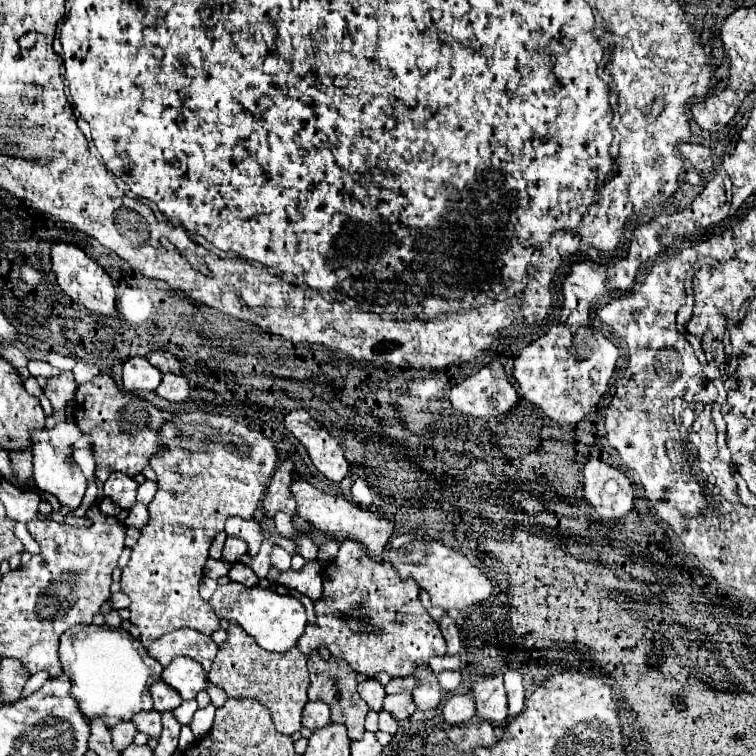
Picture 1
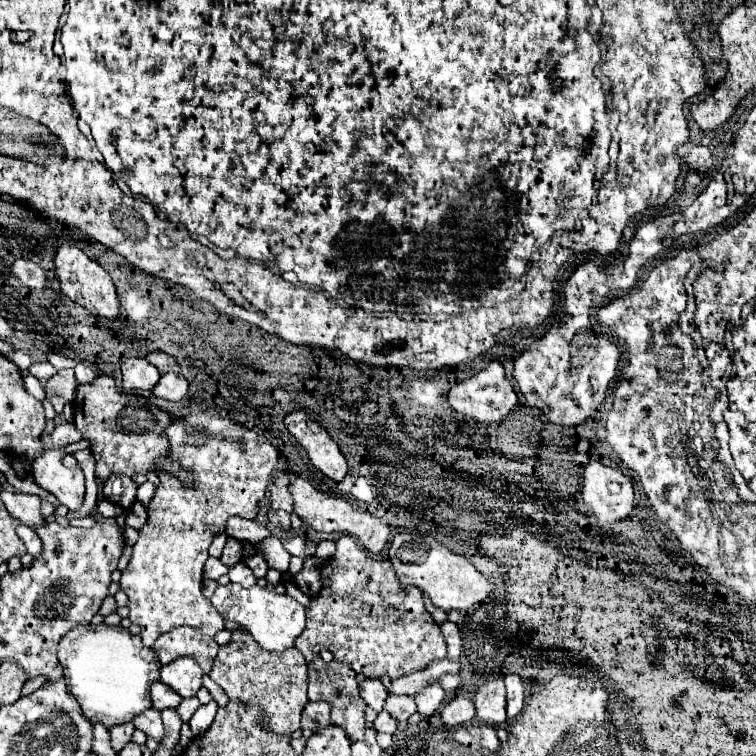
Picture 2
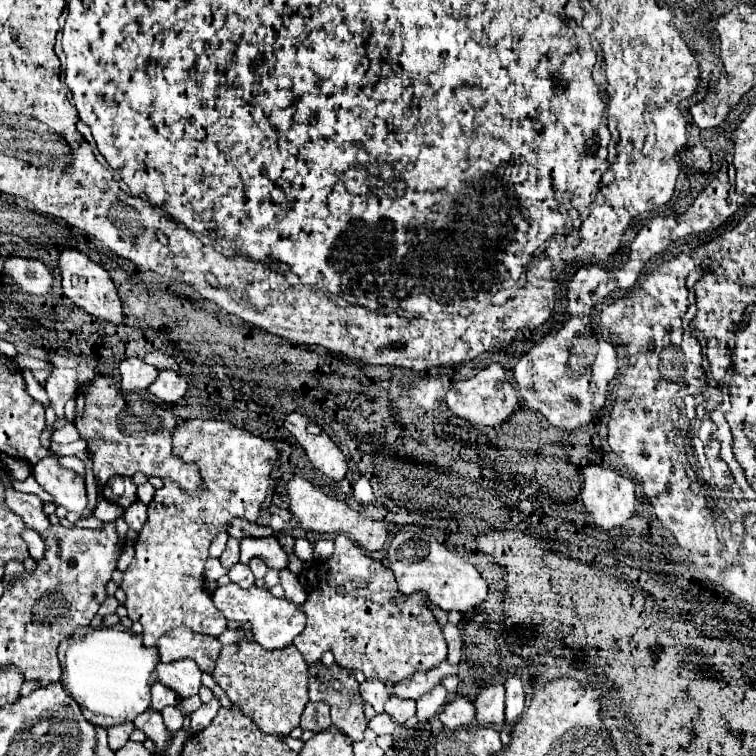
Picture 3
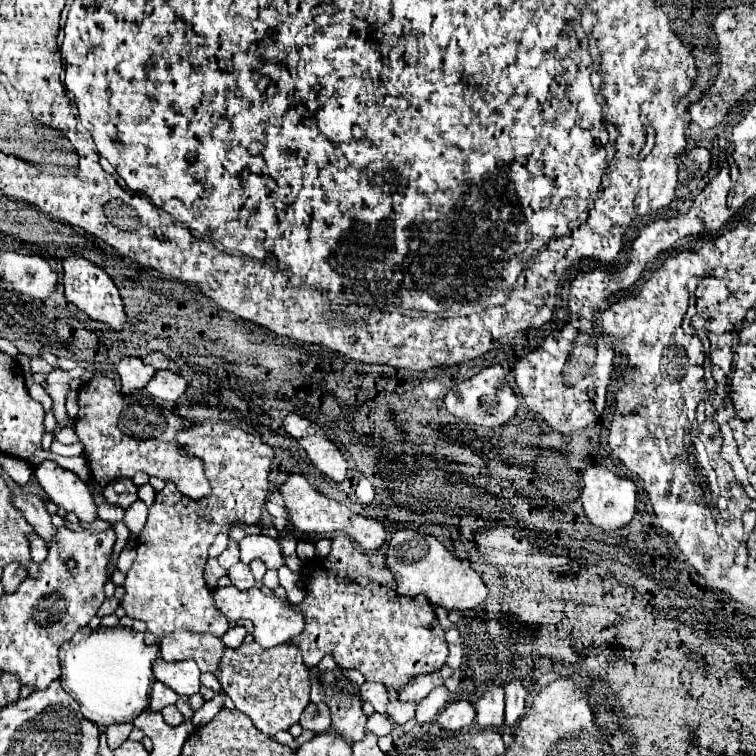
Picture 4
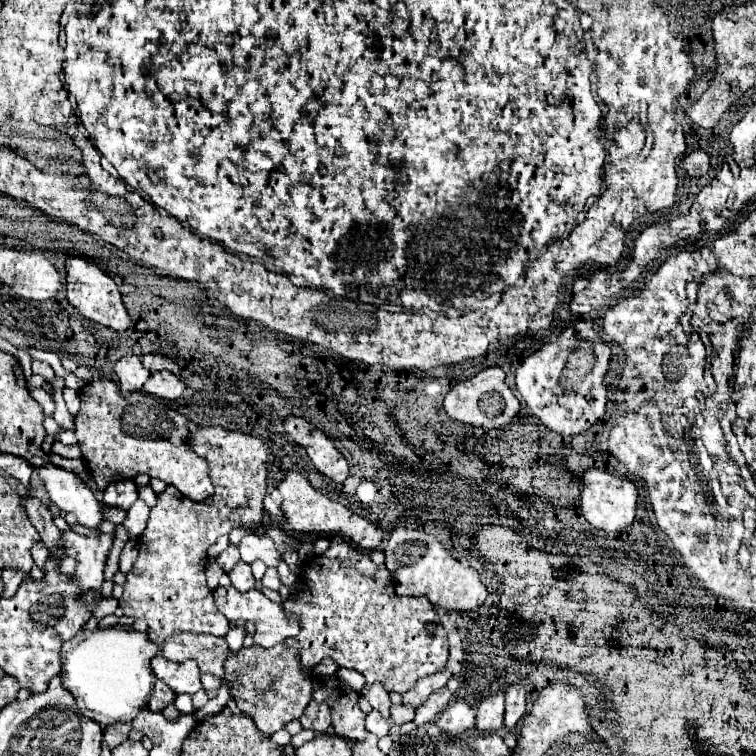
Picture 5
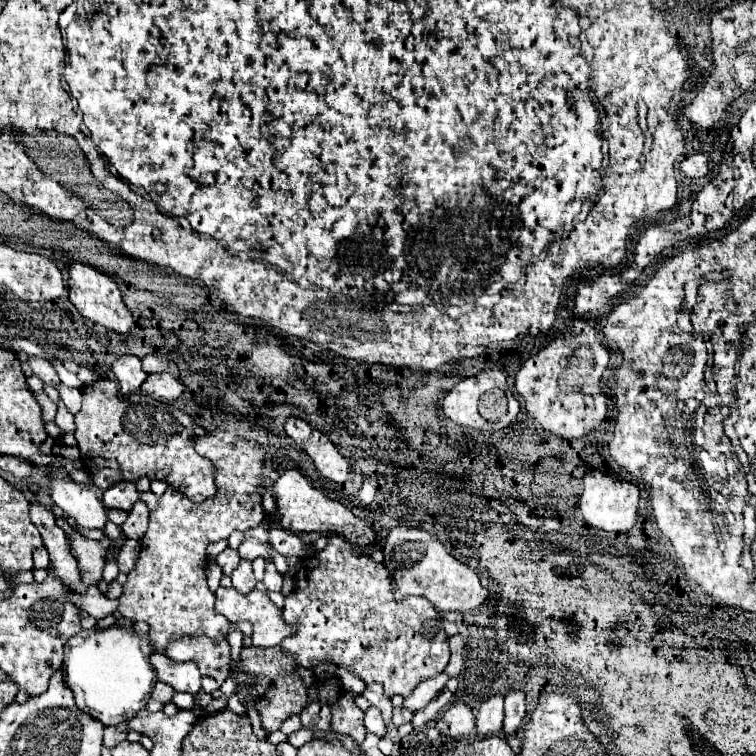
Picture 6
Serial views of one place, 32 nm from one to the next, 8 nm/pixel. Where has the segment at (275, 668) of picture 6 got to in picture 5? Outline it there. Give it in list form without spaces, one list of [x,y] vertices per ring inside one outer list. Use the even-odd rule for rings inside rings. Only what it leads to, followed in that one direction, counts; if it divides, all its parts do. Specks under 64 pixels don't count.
[[[252,644],[242,646],[238,652],[228,652],[222,682],[230,686],[230,694],[238,708],[250,716],[256,728],[266,736],[282,730],[288,722],[298,720],[312,700],[308,672],[302,668],[298,652],[294,652],[294,648],[284,648],[284,644],[274,648],[258,648],[258,644]]]

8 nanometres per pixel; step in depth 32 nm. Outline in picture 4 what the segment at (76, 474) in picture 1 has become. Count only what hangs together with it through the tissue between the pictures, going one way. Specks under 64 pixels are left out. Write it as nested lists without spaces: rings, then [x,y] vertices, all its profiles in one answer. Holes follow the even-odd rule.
[[[66,424],[66,426],[62,426],[60,430],[56,430],[56,432],[54,432],[54,440],[64,442],[64,444],[70,444],[70,442],[76,442],[76,440],[78,440],[78,436],[76,436],[76,432],[74,432],[72,424]],[[44,460],[34,470],[38,484],[46,490],[52,502],[66,512],[74,510],[80,522],[96,520],[96,504],[90,496],[86,482],[82,482],[74,472],[60,468],[54,460]]]

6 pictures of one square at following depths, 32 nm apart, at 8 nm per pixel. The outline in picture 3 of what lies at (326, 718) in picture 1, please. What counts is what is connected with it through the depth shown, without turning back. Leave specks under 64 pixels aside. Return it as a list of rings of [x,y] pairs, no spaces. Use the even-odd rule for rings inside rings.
[[[308,702],[302,712],[302,730],[322,732],[330,728],[330,706],[326,702]]]

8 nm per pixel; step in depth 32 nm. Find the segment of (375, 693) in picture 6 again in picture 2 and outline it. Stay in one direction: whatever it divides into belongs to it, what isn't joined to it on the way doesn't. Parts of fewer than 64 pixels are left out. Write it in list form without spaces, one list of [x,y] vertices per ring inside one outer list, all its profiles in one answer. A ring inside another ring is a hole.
[[[366,678],[364,682],[360,682],[360,696],[366,700],[366,704],[370,708],[374,708],[376,712],[382,712],[382,706],[384,706],[388,692],[380,680]]]

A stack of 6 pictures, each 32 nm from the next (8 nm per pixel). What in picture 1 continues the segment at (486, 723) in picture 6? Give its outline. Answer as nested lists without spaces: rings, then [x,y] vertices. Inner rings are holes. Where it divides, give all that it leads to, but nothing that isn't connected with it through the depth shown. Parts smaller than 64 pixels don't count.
[[[502,674],[480,678],[474,686],[474,700],[478,718],[488,720],[492,724],[502,724],[508,718]]]

